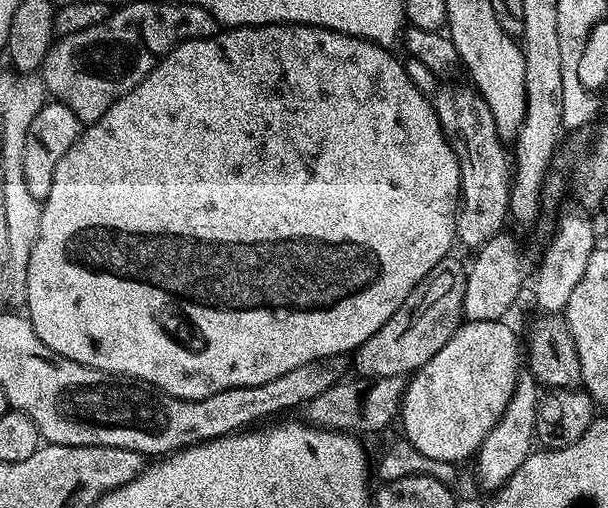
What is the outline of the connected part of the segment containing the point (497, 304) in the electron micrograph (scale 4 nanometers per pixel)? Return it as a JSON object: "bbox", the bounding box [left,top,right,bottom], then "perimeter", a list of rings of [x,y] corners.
{"bbox":[462,232,527,322],"perimeter":[[[509,232],[497,234],[492,240],[477,247],[474,263],[469,263],[464,288],[464,308],[462,313],[468,322],[497,322],[505,319],[510,305],[518,298],[522,285],[527,285],[526,258],[518,247],[518,242]]]}

